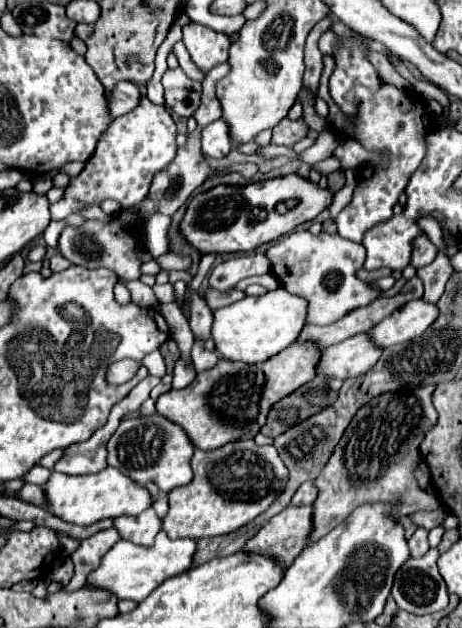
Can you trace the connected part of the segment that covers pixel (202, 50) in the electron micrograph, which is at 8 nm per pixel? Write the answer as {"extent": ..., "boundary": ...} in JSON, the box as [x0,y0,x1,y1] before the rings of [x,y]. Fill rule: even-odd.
{"extent":[183,22,229,72],"boundary":[[[193,22],[183,28],[183,42],[201,72],[209,72],[217,64],[227,62],[229,40],[221,32]]]}

